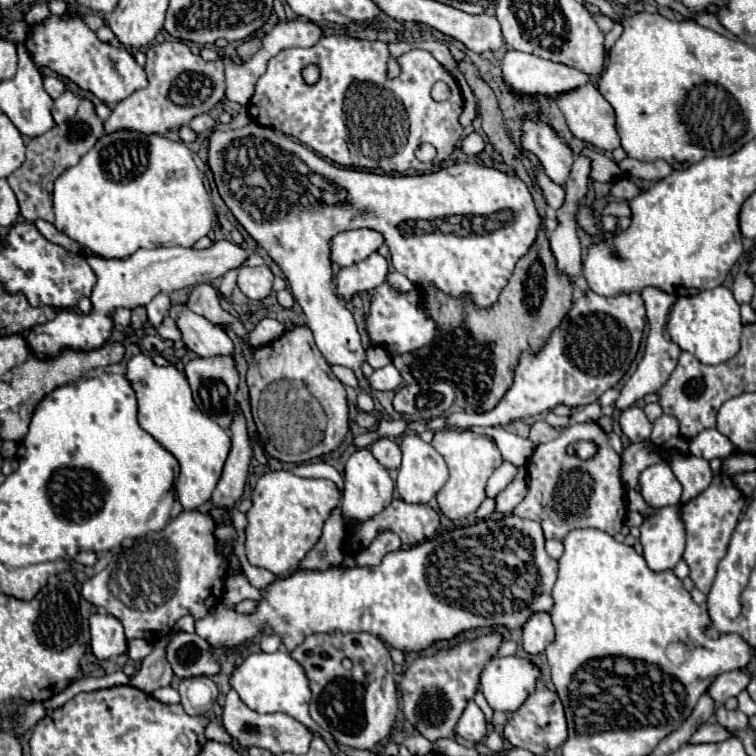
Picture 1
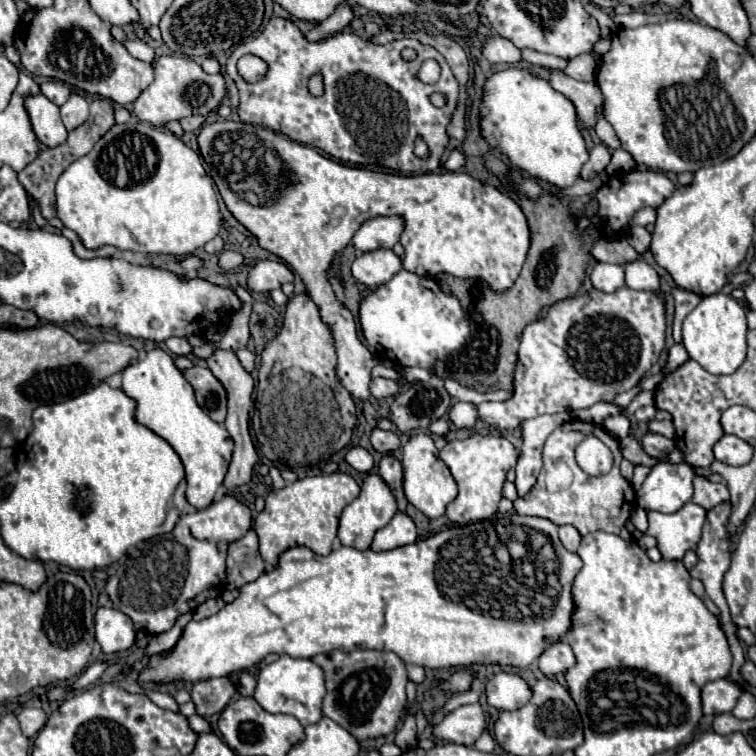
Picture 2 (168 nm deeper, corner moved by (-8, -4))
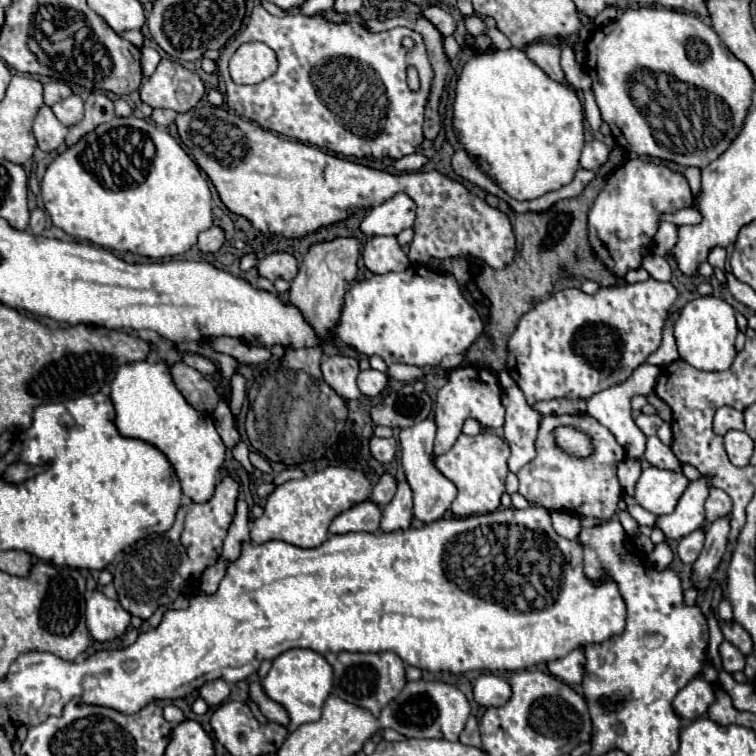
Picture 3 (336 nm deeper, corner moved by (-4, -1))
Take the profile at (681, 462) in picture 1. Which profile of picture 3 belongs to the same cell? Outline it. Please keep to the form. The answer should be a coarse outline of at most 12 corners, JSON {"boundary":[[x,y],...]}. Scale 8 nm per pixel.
{"boundary":[[709,487],[705,501],[707,521],[731,513],[731,497]]}

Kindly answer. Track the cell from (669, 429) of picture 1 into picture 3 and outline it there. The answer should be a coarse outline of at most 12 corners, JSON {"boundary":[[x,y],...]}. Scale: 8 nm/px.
{"boundary":[[639,413],[635,423],[645,435],[655,435],[663,421]]}

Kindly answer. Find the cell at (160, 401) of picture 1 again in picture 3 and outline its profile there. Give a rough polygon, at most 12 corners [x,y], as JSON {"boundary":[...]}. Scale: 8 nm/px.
{"boundary":[[165,361],[119,367],[123,437],[161,449],[183,495],[209,501],[225,445]]}

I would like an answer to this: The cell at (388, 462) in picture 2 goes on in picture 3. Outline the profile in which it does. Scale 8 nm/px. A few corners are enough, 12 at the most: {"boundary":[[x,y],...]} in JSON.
{"boundary":[[383,473],[373,485],[371,499],[381,507],[393,499],[397,481]]}

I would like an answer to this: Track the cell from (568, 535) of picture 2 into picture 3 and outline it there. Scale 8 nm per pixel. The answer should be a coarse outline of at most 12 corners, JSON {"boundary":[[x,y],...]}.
{"boundary":[[553,511],[553,529],[575,541],[581,523],[575,513]]}

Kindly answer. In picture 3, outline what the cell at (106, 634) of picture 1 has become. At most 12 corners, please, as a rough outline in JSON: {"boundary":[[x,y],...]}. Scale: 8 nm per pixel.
{"boundary":[[93,591],[87,627],[95,641],[121,637],[131,615],[119,601]]}

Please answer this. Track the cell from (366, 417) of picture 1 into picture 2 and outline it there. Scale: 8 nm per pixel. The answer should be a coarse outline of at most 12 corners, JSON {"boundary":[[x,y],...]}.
{"boundary":[[379,428],[371,434],[371,446],[379,454],[399,450],[399,436]]}

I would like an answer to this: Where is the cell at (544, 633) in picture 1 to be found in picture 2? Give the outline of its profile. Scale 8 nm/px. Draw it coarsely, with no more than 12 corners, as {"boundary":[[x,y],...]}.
{"boundary":[[567,642],[551,644],[537,660],[545,676],[565,674],[575,666]]}

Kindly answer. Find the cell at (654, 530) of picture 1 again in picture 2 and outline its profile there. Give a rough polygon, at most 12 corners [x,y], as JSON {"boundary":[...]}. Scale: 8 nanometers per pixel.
{"boundary":[[707,510],[647,511],[647,534],[665,560],[697,546]]}

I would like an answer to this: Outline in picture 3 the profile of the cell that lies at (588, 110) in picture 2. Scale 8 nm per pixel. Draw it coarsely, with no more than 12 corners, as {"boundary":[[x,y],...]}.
{"boundary":[[529,43],[527,57],[553,81],[569,85],[559,65],[561,45]]}

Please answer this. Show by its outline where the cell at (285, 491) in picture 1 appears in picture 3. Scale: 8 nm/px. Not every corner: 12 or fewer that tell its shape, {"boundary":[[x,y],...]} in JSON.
{"boundary":[[327,467],[287,481],[251,521],[251,543],[319,547],[365,501],[365,473]]}

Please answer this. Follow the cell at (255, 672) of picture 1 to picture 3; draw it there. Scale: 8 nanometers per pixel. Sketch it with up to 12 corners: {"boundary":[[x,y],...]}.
{"boundary":[[289,649],[261,685],[287,709],[288,731],[317,721],[333,669],[321,653]]}

